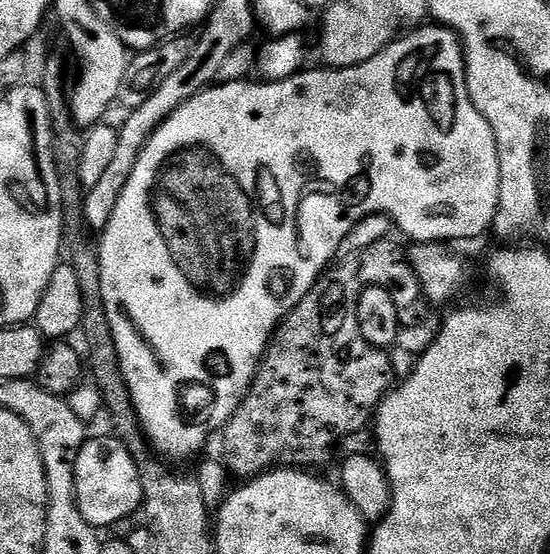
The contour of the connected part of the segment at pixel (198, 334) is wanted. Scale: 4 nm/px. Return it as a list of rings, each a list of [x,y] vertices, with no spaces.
[[[422,24],[416,30],[408,31],[371,56],[371,60],[358,66],[342,70],[305,68],[278,82],[242,80],[214,84],[182,104],[151,136],[135,164],[135,172],[131,172],[131,180],[127,180],[127,188],[123,188],[123,196],[119,196],[119,204],[115,204],[113,219],[100,235],[99,268],[103,304],[107,308],[111,336],[115,336],[115,348],[119,348],[123,376],[127,380],[127,388],[131,388],[131,400],[141,427],[145,429],[145,437],[158,455],[169,460],[193,458],[208,444],[213,433],[214,437],[224,430],[251,388],[269,339],[281,321],[308,296],[313,285],[326,273],[325,265],[337,258],[343,236],[347,236],[359,220],[372,214],[385,214],[413,244],[450,244],[460,238],[477,238],[485,229],[488,231],[492,227],[499,204],[499,152],[495,132],[491,132],[491,124],[487,124],[484,116],[477,111],[469,95],[465,79],[465,47],[461,39],[448,26],[429,25]]]

